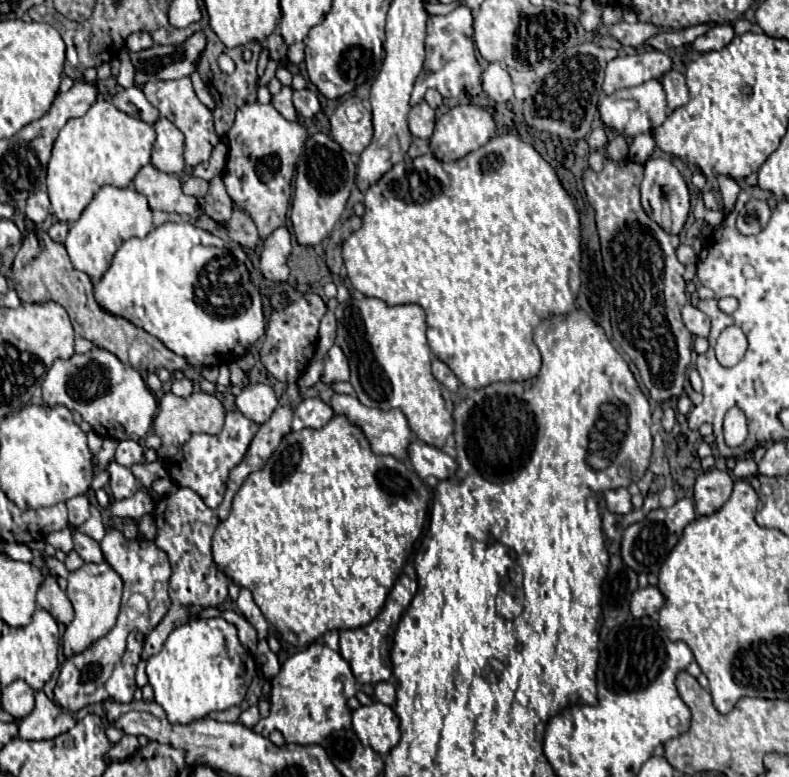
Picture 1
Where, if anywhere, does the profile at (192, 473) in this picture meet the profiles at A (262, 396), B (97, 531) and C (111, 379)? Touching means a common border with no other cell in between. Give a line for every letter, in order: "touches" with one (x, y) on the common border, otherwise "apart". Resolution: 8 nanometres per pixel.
A: touches (247, 417)
B: apart
C: apart

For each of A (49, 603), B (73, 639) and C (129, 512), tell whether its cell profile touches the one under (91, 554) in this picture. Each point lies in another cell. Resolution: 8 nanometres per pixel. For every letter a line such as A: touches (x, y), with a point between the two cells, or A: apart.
A: apart
B: touches (94, 562)
C: apart

